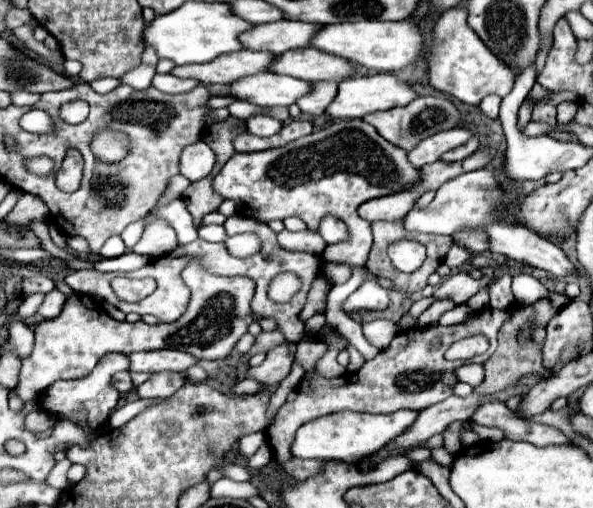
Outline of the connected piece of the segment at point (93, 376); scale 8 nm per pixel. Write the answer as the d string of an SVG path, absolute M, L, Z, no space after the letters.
M111 353L111 355L103 355L103 359L99 359L97 367L83 379L75 379L75 381L55 381L51 383L43 393L41 393L41 409L55 415L55 417L71 417L71 415L79 415L81 411L87 413L87 427L91 429L99 429L107 419L109 413L115 409L117 405L117 389L111 385L111 379L117 371L125 371L129 367L127 355L123 353Z

